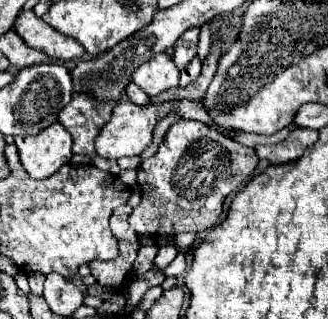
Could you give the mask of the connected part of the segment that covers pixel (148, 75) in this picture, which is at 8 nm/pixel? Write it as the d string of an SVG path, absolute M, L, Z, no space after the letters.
M159 53L135 69L133 83L137 83L147 95L153 97L179 85L179 69L173 57L169 57L167 53Z

